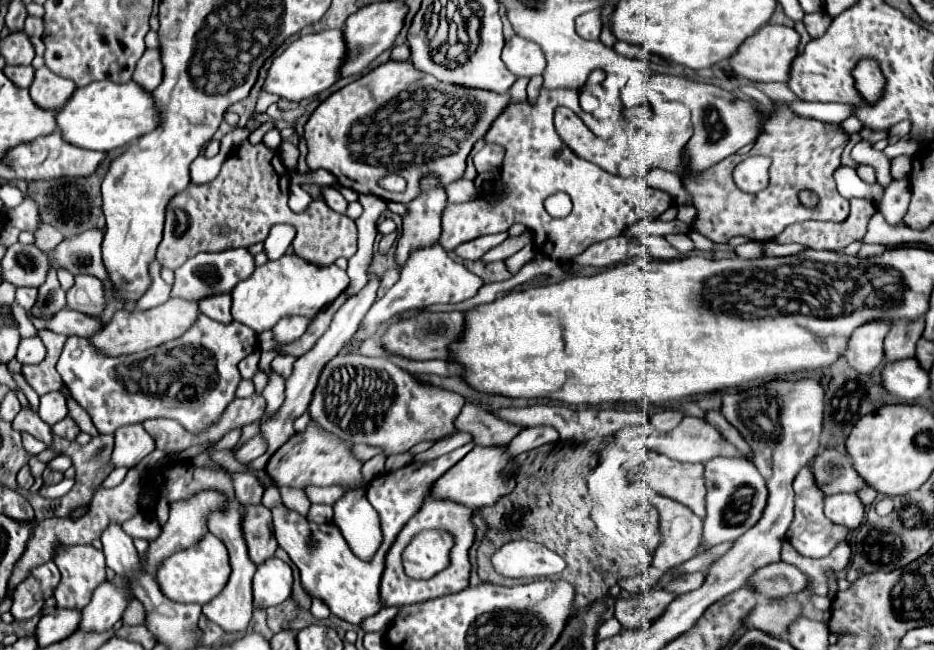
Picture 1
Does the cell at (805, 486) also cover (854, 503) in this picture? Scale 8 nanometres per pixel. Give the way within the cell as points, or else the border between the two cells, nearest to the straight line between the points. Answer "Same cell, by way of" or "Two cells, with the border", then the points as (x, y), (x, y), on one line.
Two cells, with the border (826, 497), (826, 508), (824, 513), (834, 523), (847, 527), (851, 532)

